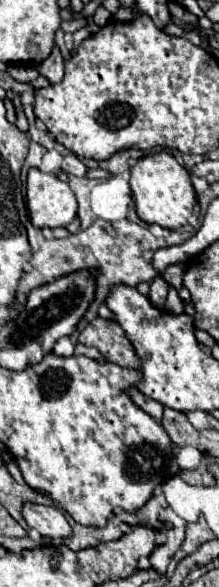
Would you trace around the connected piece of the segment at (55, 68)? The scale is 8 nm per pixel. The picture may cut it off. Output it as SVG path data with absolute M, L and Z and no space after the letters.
M59 47L53 49L53 53L37 67L39 75L47 77L51 83L61 83L63 79L63 57L59 53Z

